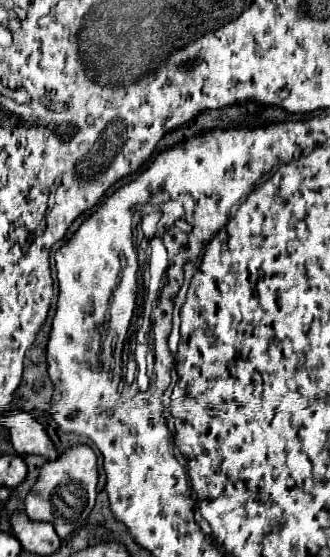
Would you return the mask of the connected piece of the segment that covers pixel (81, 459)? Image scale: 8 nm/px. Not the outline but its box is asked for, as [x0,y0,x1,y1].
[24,444,98,538]

